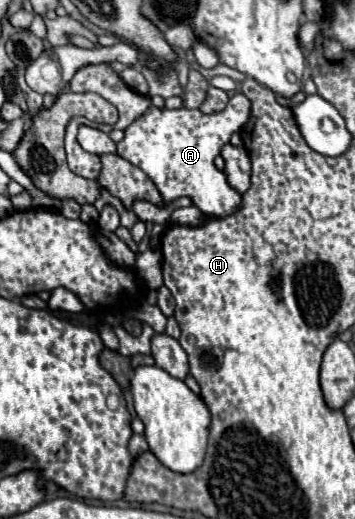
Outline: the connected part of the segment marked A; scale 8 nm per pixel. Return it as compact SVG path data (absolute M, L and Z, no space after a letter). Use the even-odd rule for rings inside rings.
M242 93L230 97L226 109L212 115L200 109L160 109L150 105L146 113L124 129L124 139L116 143L116 153L152 179L166 205L180 197L192 197L204 215L224 217L240 207L240 193L228 187L224 173L214 167L214 157L220 153L220 147L230 141L230 135L240 132L248 115L250 101Z

